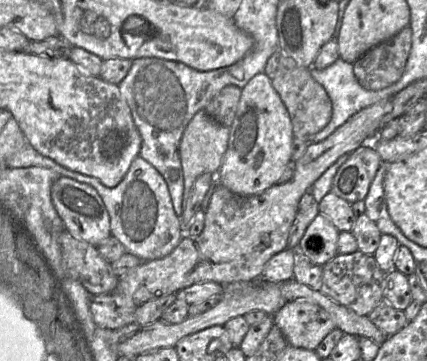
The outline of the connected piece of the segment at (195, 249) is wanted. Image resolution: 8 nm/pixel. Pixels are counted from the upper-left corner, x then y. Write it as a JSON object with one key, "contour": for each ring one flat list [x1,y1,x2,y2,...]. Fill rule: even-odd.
{"contour":[[386,99,365,107,349,117,326,139,308,142,304,155,295,162,293,177,284,184,273,185,256,195,243,196,216,183,205,209,202,232,198,236,184,235,167,256,144,261,118,277,118,284,112,293,128,296,140,306,202,282,226,285,261,278,268,260,287,249,289,230,298,212,300,198,341,155,350,154,360,145,367,144,373,135,378,135,382,128,381,118,391,110,390,102,391,99]]}

